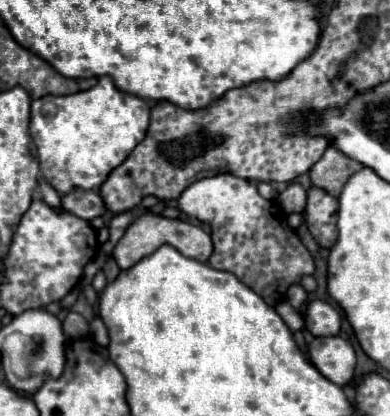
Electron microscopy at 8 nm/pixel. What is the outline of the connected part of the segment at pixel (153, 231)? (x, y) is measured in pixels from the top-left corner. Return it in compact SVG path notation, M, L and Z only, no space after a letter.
M145 214L141 218L137 218L125 232L125 236L117 242L115 250L113 250L113 258L115 262L119 264L121 270L127 270L131 266L135 266L141 258L153 254L159 246L163 244L169 244L173 248L177 248L183 256L187 258L193 258L197 262L207 262L209 256L213 254L213 242L211 242L211 236L201 228L201 226L195 226L195 224L187 224L183 220L169 220L169 218L163 218L163 216L155 216L155 214Z

